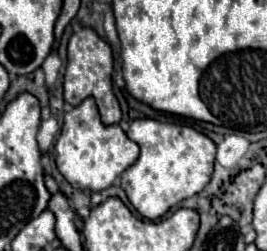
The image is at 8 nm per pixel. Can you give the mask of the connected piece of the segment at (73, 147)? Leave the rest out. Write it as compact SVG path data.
M86 98L80 106L64 114L64 124L54 150L56 166L70 186L92 192L106 190L128 166L136 162L140 152L138 144L132 142L118 124L104 126L100 122L94 98Z

